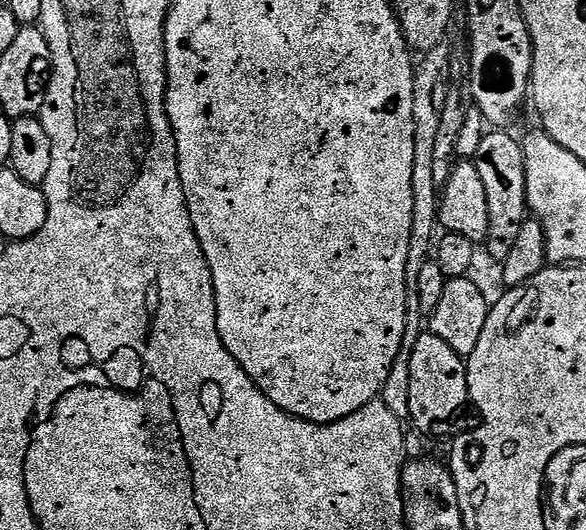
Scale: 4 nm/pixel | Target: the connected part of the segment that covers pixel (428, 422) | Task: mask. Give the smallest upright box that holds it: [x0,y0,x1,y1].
[409,330,469,436]

